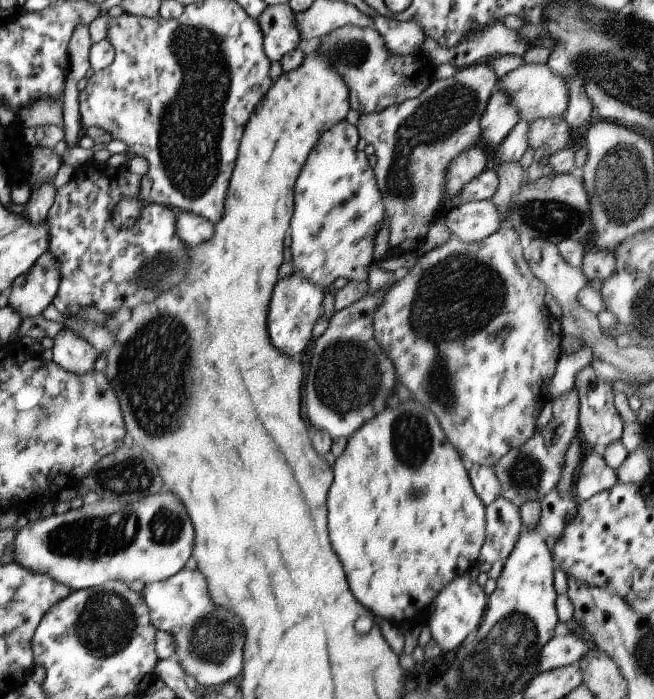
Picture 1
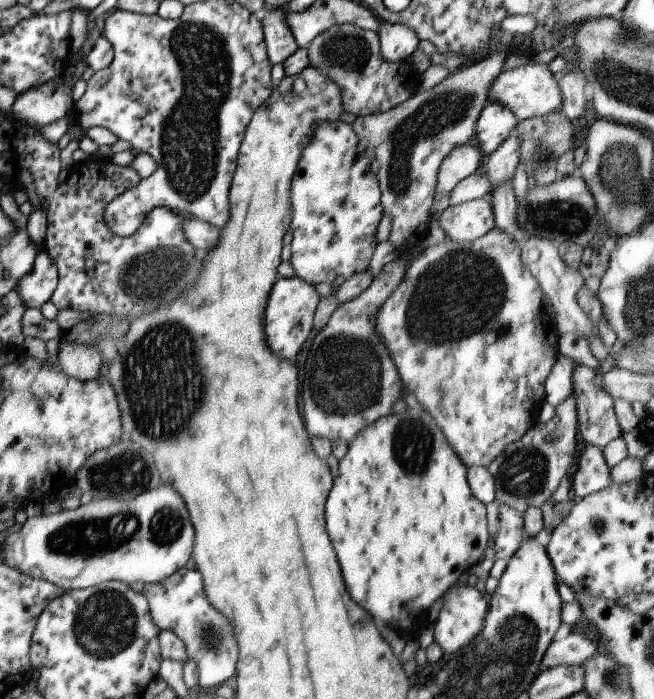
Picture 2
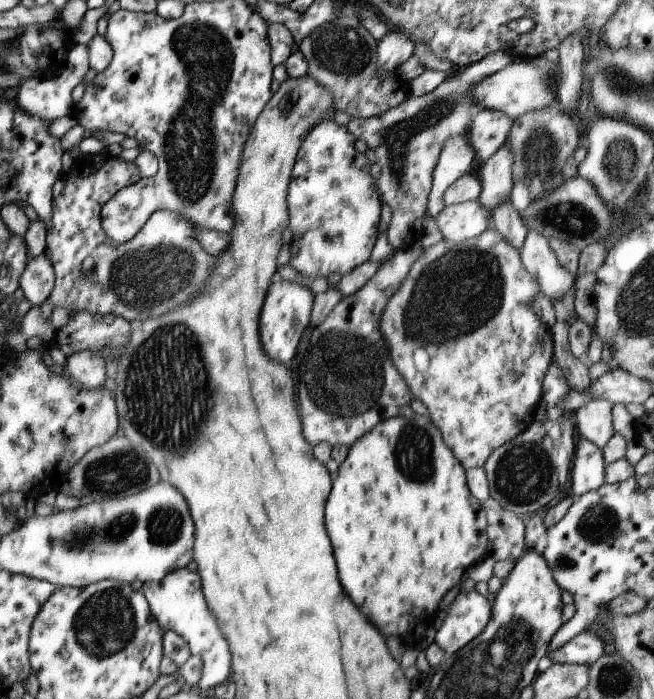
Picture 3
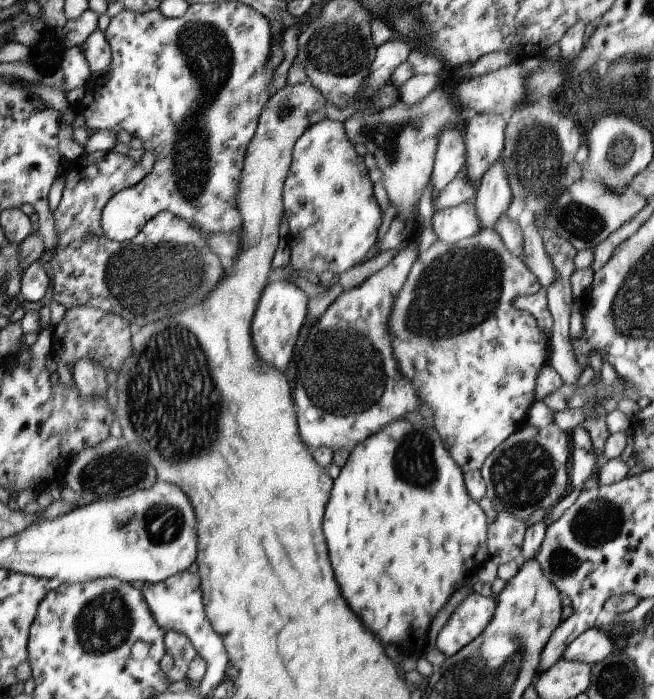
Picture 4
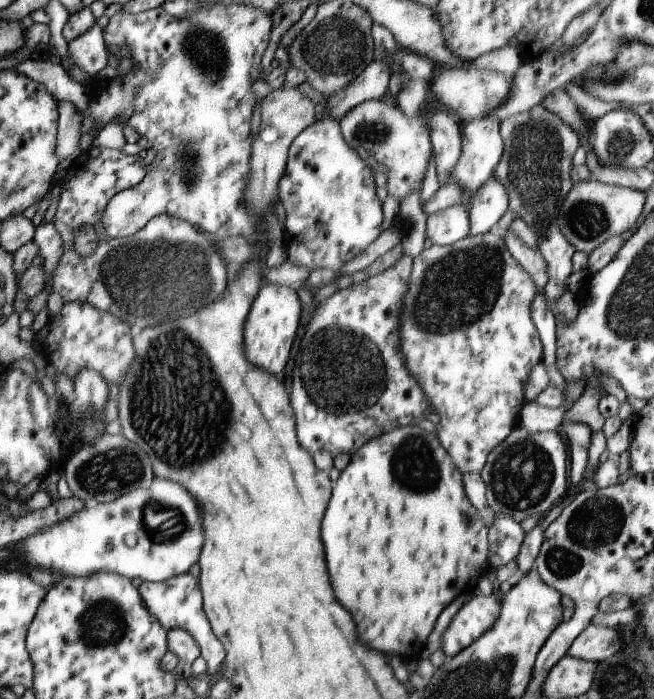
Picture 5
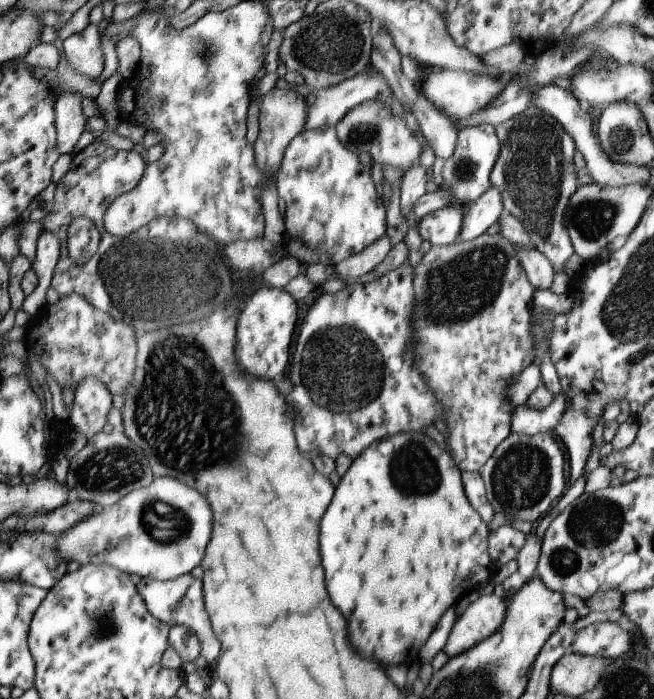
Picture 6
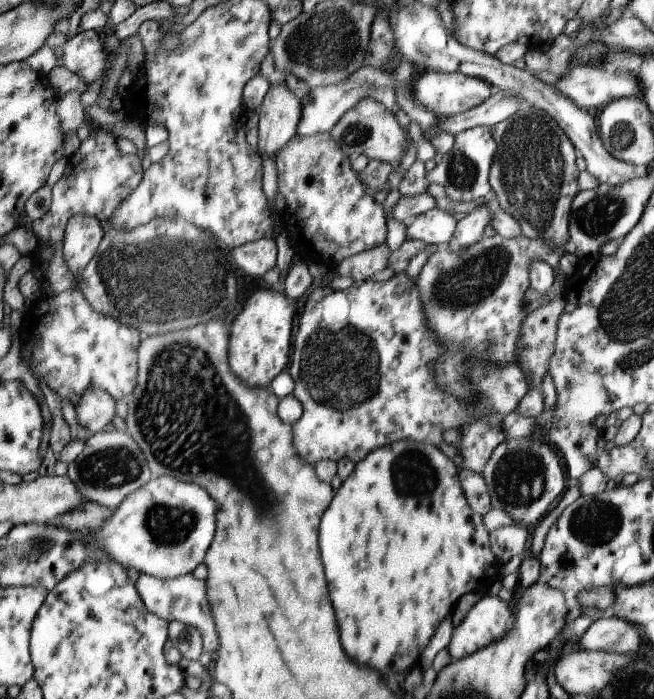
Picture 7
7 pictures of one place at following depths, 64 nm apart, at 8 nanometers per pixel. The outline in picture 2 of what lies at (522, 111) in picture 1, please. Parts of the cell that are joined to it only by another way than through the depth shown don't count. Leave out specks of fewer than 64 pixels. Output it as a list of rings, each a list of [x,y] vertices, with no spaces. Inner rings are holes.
[[[533,60],[511,70],[503,70],[489,86],[487,104],[501,104],[509,112],[513,112],[519,122],[533,116],[557,112],[561,108],[561,90],[557,86],[557,78],[559,76],[555,76],[555,72],[551,72],[547,64],[533,64]]]

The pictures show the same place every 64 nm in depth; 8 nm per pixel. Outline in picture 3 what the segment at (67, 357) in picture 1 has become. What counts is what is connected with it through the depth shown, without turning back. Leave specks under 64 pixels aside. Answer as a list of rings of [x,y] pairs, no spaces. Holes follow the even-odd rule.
[[[81,352],[81,354],[69,356],[67,372],[69,372],[69,378],[77,380],[87,392],[101,388],[107,378],[105,376],[105,360],[91,352]]]

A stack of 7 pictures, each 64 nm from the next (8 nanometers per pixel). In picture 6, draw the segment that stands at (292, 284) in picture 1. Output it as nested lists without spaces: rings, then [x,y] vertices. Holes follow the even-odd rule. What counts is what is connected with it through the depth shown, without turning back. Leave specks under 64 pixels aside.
[[[265,284],[263,288],[255,290],[245,300],[241,314],[237,318],[235,350],[233,350],[237,366],[255,378],[277,382],[289,358],[289,346],[295,322],[297,322],[297,300],[293,300],[287,290],[267,288]]]

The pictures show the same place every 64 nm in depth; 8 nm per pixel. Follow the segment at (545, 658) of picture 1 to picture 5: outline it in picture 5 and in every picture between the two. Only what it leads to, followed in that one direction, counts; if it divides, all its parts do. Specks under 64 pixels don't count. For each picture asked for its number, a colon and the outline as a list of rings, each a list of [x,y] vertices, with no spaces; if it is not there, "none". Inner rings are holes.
2: [[[569,634],[563,640],[555,640],[547,646],[541,664],[547,668],[583,666],[587,660],[595,658],[597,652],[601,652],[601,644],[597,640],[589,640],[581,634]]]
3: [[[581,632],[575,638],[571,638],[565,646],[561,646],[555,652],[549,652],[549,660],[553,664],[579,664],[579,666],[591,666],[603,656],[605,644],[591,632]]]
4: [[[589,628],[579,638],[575,638],[567,650],[563,652],[563,660],[569,662],[583,662],[583,664],[597,664],[617,648],[611,644],[611,638],[601,632],[601,628]]]
5: [[[589,624],[569,646],[567,656],[589,660],[599,664],[605,658],[611,658],[623,650],[621,638],[615,632],[615,628],[605,628],[605,626],[595,626]]]

